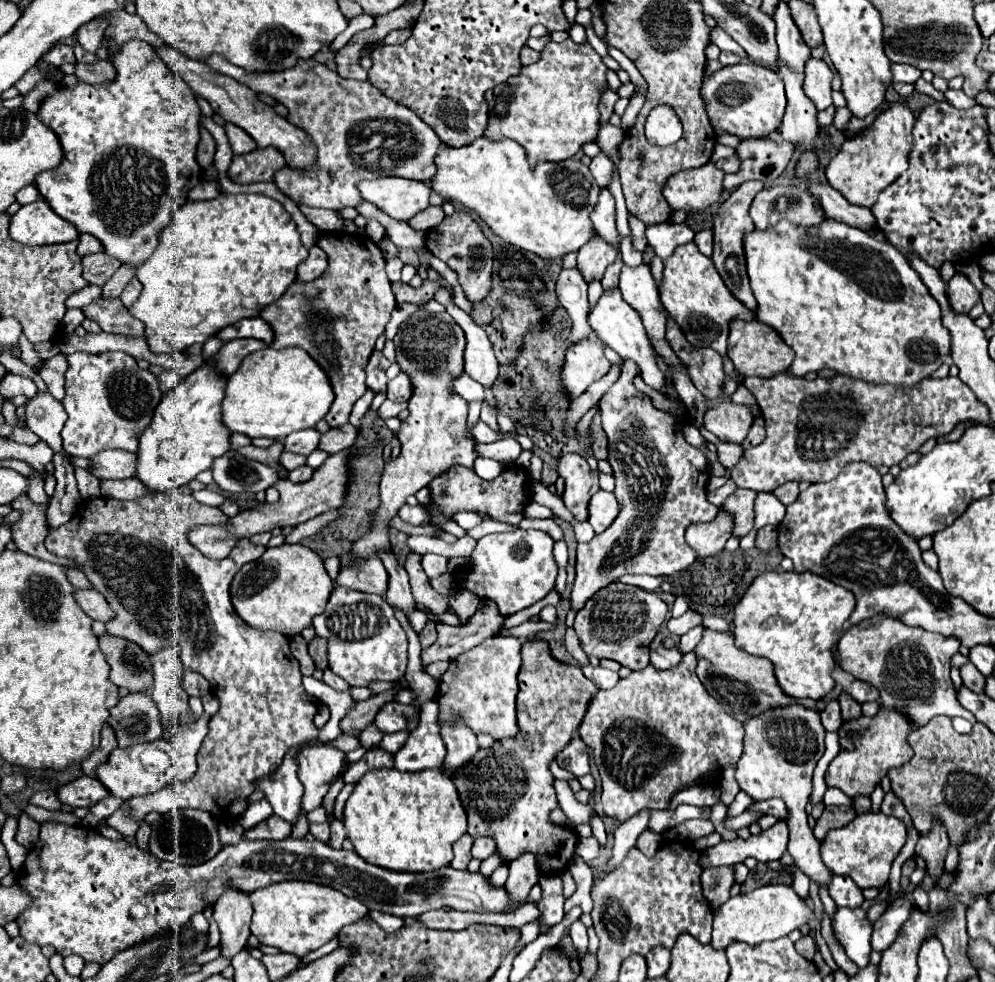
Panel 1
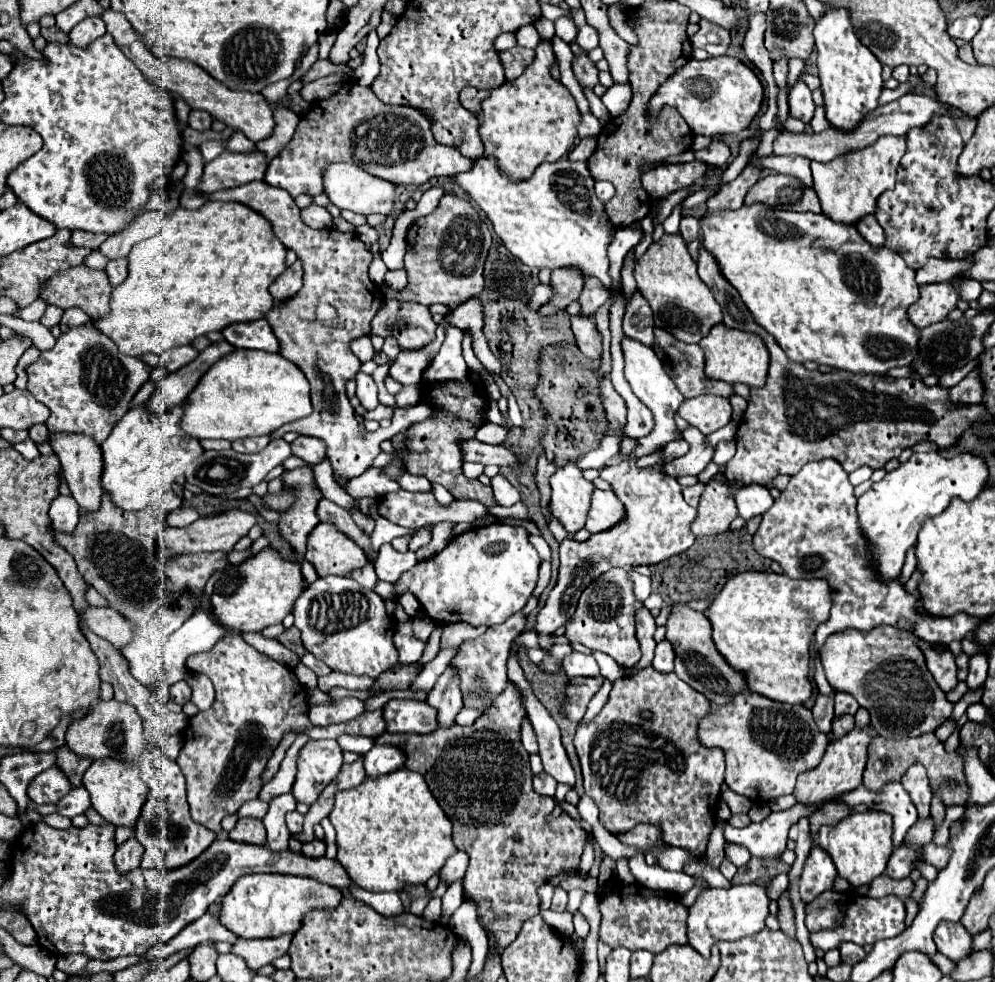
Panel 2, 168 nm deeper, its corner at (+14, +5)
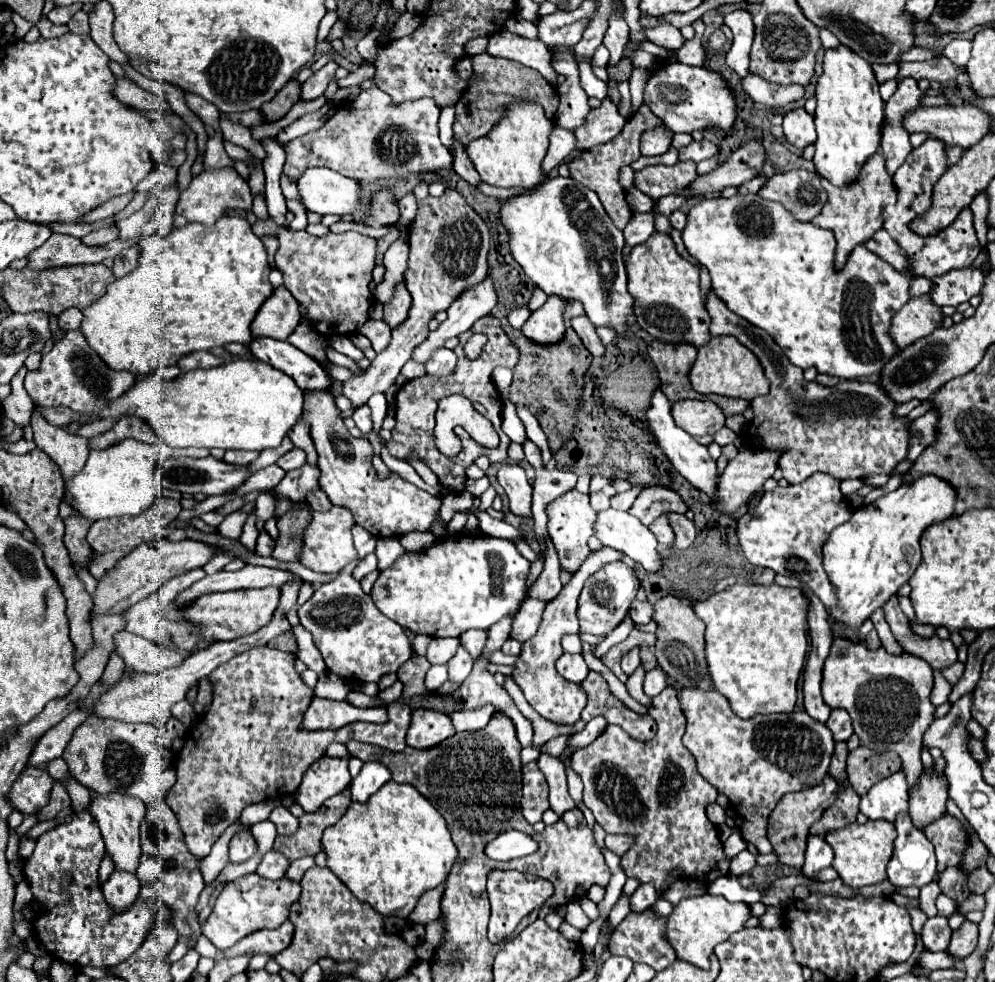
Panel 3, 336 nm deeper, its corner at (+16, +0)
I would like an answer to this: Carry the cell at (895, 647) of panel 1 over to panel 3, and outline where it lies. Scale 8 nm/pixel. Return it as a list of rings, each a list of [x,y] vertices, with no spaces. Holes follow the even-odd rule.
[[[834,639],[830,655],[824,663],[824,679],[822,679],[822,697],[824,703],[828,703],[830,709],[844,709],[852,717],[852,727],[854,735],[858,735],[860,743],[876,753],[884,751],[894,751],[902,759],[902,767],[906,771],[908,787],[914,787],[922,761],[920,761],[920,743],[922,735],[928,729],[928,725],[934,721],[934,705],[930,703],[930,693],[932,693],[934,681],[932,681],[932,667],[924,663],[920,657],[914,657],[910,653],[906,655],[890,655],[884,651],[884,647],[870,651],[864,643],[852,643],[848,639]]]

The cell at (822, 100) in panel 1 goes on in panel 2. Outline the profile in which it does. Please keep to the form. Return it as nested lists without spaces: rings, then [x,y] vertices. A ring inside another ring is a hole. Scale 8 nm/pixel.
[[[802,78],[796,80],[796,84],[790,90],[788,96],[788,104],[790,104],[790,116],[804,120],[806,124],[812,120],[814,116],[814,100],[812,100],[812,90],[804,84]]]

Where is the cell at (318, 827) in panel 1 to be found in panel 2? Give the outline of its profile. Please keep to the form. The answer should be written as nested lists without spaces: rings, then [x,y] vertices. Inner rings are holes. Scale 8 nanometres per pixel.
[[[296,810],[286,814],[286,824],[288,824],[288,830],[290,830],[292,834],[296,834],[296,832],[300,832],[300,830],[302,830],[302,822],[304,822],[304,816],[302,816],[302,814],[298,814]]]

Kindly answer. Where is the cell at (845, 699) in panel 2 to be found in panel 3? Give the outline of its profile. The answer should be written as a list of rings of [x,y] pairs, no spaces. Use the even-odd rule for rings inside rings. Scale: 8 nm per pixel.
[[[834,709],[830,719],[826,721],[826,727],[832,731],[834,741],[848,741],[848,737],[852,735],[852,721],[844,709]]]

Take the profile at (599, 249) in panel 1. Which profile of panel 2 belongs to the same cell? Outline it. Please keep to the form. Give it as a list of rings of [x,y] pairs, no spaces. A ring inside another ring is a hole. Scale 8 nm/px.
[[[558,268],[552,272],[550,282],[556,288],[556,296],[540,308],[542,314],[552,314],[574,302],[584,286],[584,276],[582,272],[578,272],[578,268]]]

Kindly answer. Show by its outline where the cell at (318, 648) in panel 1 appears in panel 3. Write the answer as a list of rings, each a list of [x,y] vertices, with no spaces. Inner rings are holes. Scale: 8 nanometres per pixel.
[[[288,631],[288,633],[282,633],[280,637],[272,639],[268,643],[268,647],[272,649],[280,649],[280,651],[288,651],[288,653],[296,653],[296,641],[294,641],[294,635]]]

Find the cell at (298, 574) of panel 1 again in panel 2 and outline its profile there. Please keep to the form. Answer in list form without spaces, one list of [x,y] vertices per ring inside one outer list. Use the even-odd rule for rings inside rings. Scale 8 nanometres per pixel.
[[[268,546],[218,578],[212,592],[212,608],[222,626],[240,632],[262,632],[266,626],[282,622],[302,592],[304,576],[300,566],[284,560],[276,548]]]

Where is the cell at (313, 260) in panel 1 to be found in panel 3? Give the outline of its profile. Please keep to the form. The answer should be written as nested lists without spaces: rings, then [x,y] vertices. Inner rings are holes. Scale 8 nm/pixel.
[[[282,285],[272,297],[260,307],[256,321],[252,321],[252,339],[270,337],[276,341],[286,341],[288,335],[300,321],[298,303],[292,293]]]

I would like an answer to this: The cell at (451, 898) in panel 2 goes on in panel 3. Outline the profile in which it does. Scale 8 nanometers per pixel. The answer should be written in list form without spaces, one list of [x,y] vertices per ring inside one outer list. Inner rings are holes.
[[[440,919],[428,923],[428,925],[426,925],[426,941],[428,941],[432,947],[438,947],[440,941],[442,941],[442,931],[444,931],[444,929],[442,929],[442,921],[440,921]]]

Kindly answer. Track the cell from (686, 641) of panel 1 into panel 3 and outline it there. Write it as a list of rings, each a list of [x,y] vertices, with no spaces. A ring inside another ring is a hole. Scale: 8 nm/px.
[[[654,669],[650,673],[646,673],[646,679],[644,679],[644,693],[648,697],[656,697],[664,687],[666,687],[666,681],[664,681],[664,673],[660,673],[660,669]]]

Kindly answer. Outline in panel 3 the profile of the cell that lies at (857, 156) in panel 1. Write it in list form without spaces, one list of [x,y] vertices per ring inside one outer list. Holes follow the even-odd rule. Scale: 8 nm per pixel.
[[[876,153],[860,173],[860,179],[854,181],[848,187],[834,187],[826,179],[822,179],[824,189],[828,191],[828,203],[822,207],[822,213],[812,219],[818,227],[824,227],[834,233],[838,245],[836,245],[836,271],[840,271],[846,265],[848,255],[856,245],[866,243],[880,227],[882,227],[882,211],[886,205],[896,201],[896,189],[892,183],[892,177],[888,175],[884,167],[884,157],[882,153]]]

